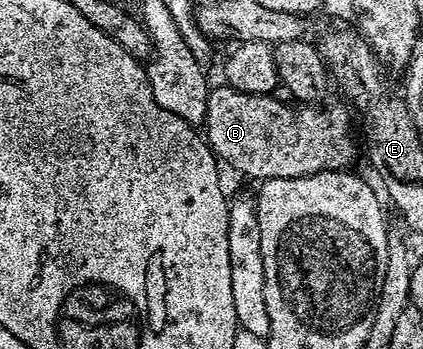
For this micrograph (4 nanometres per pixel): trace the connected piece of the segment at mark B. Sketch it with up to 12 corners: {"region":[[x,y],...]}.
{"region":[[208,97],[204,138],[250,179],[341,171],[342,107]]}

